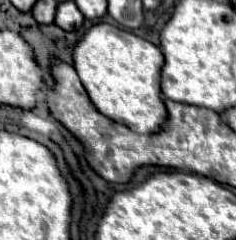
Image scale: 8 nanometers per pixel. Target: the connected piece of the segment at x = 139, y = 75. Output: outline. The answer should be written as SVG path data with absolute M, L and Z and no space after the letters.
M99 22L89 26L77 40L77 44L73 46L71 60L89 96L89 102L103 116L139 134L153 134L165 122L167 112L161 104L159 90L161 52L155 44L113 24Z

